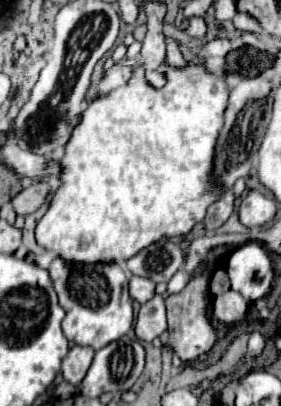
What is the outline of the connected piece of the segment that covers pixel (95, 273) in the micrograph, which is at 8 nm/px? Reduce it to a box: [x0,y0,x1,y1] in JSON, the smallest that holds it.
[49,257,133,351]

